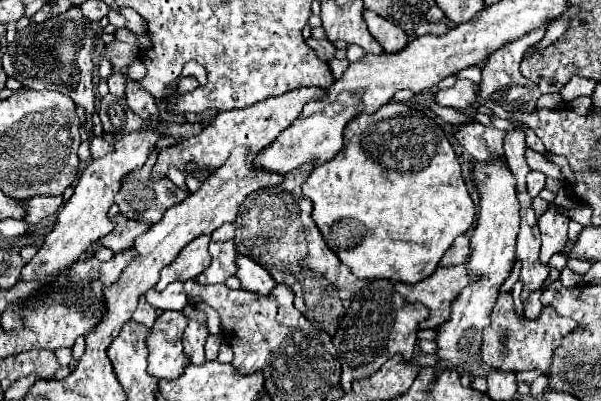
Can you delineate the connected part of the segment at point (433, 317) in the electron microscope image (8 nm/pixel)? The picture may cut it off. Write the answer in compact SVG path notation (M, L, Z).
M460 264L438 268L432 276L418 284L398 282L394 288L404 296L406 302L420 302L430 310L428 320L424 320L420 328L438 328L450 320L450 304L472 280L474 276L468 272L466 264Z

